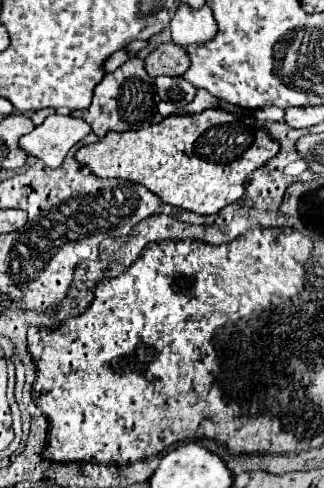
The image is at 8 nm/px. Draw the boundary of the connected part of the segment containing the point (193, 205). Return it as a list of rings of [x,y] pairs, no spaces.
[[[207,109],[197,115],[171,115],[165,117],[161,123],[141,131],[109,131],[97,143],[77,149],[75,161],[101,179],[127,179],[133,183],[141,183],[163,203],[201,215],[213,215],[225,205],[231,205],[237,199],[241,199],[245,191],[245,181],[251,175],[251,171],[263,167],[263,163],[267,163],[267,159],[271,159],[277,153],[279,143],[267,137],[267,131],[263,131],[251,115],[235,117],[223,109]]]

